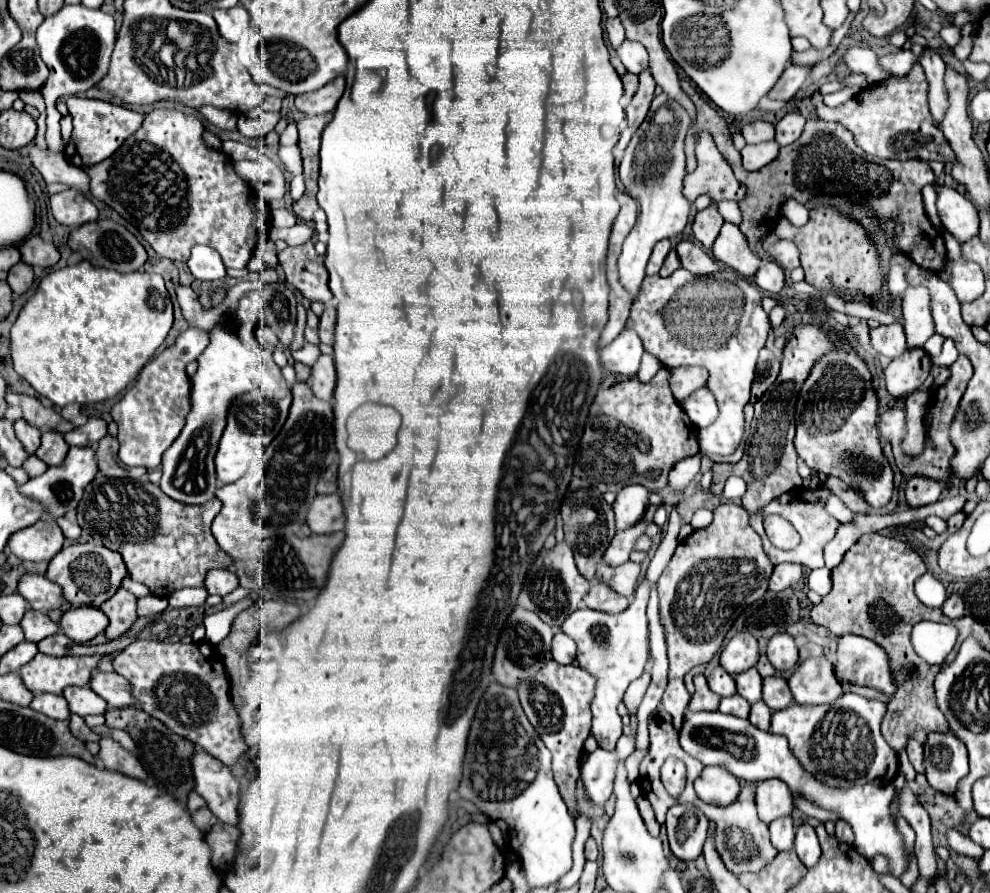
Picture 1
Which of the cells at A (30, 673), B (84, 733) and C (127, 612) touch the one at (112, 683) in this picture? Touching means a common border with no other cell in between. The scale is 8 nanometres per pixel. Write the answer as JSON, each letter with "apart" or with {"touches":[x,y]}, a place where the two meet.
{"A":{"touches":[91,676]},"B":"apart","C":"apart"}

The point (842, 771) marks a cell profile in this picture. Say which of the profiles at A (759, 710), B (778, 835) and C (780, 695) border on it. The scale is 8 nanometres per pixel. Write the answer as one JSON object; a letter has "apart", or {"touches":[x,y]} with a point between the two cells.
{"A":{"touches":[770,720]},"B":"apart","C":{"touches":[783,708]}}

